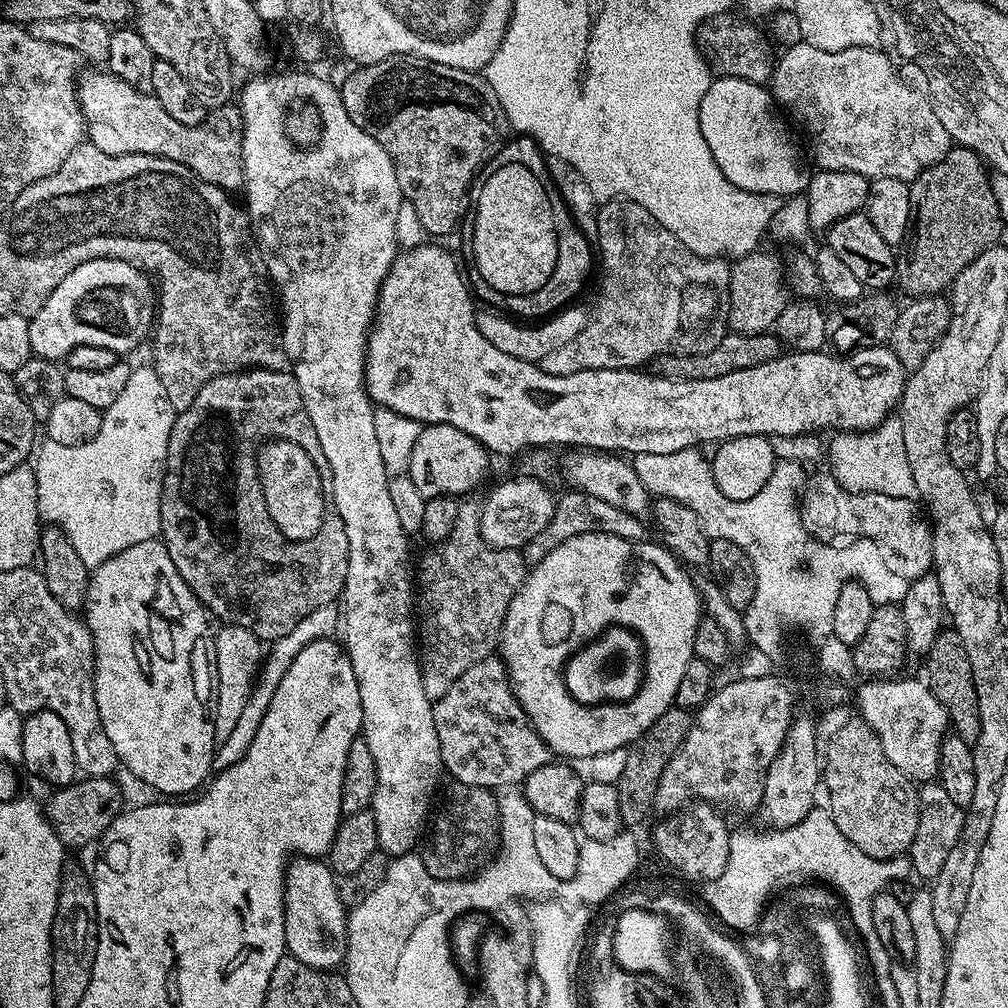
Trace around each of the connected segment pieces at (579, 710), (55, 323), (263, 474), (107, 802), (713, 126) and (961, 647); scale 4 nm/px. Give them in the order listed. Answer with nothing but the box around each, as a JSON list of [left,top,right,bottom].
[[498,532,702,758],[29,258,154,362],[254,440,326,540],[43,776,125,849],[700,75,810,198],[922,630,980,744]]

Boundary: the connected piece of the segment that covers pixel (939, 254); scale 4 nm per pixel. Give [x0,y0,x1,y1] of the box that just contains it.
[896,146,1006,298]

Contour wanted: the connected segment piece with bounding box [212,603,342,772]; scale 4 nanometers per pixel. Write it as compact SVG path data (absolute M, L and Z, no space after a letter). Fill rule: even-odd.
M335 603L318 606L318 610L306 614L306 618L302 618L302 622L298 622L298 626L294 626L294 630L290 630L290 634L282 634L282 638L271 641L250 698L246 702L245 708L242 709L242 714L234 725L230 738L226 738L226 742L216 745L216 753L212 759L212 766L216 772L234 766L234 762L238 762L242 758L242 754L246 754L246 750L250 750L250 742L254 742L254 736L258 734L258 726L262 722L262 718L266 718L270 698L274 698L274 690L278 690L278 682L282 682L282 676L286 674L286 670L290 670L290 662L294 662L294 658L298 658L300 651L306 646L310 646L310 642L335 637L341 624L342 612Z

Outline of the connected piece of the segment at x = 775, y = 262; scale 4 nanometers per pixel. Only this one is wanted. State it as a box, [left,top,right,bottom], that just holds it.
[728,250,790,334]

